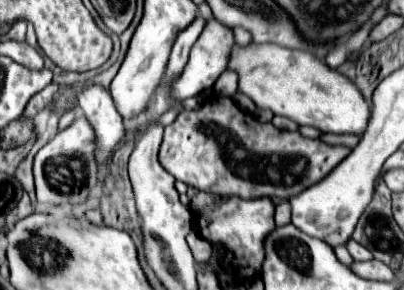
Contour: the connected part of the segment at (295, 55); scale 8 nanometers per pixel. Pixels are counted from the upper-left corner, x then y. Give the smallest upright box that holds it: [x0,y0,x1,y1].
[228,45,370,135]

